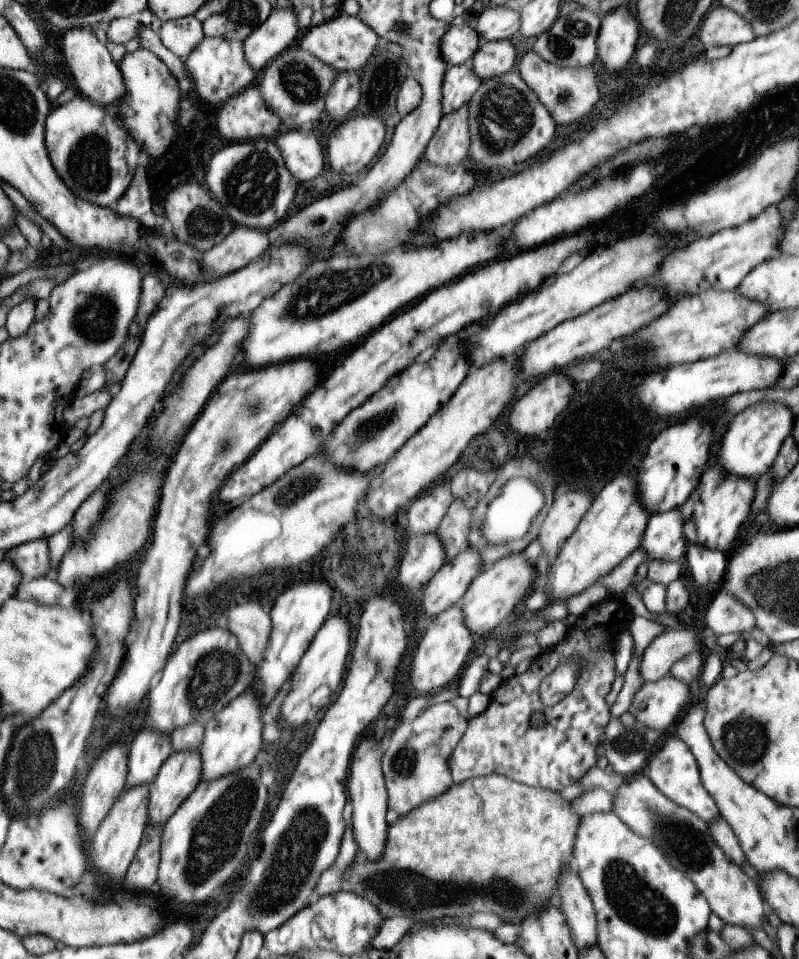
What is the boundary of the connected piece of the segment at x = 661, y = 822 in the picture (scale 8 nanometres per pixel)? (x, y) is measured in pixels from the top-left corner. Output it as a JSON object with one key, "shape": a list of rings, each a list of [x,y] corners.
{"shape":[[[645,771],[636,773],[615,790],[611,812],[639,837],[648,839],[679,872],[683,872],[705,898],[709,911],[724,924],[750,930],[761,929],[765,910],[756,883],[747,878],[742,868],[727,860],[719,846],[709,836],[708,826],[689,810],[674,804],[649,781]]]}

